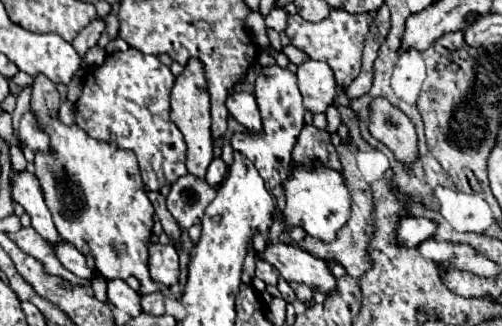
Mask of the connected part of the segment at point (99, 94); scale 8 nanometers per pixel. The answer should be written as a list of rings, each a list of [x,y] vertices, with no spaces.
[[[129,48],[125,52],[113,52],[105,58],[105,62],[99,68],[93,68],[85,74],[83,90],[77,100],[75,108],[75,124],[83,128],[91,138],[101,142],[115,140],[117,148],[133,150],[137,154],[139,172],[143,180],[143,190],[161,190],[165,184],[173,184],[177,178],[187,174],[185,168],[185,142],[183,134],[179,134],[179,128],[169,118],[169,94],[175,84],[175,76],[171,70],[161,64],[161,60],[153,54],[141,54],[135,48]]]

